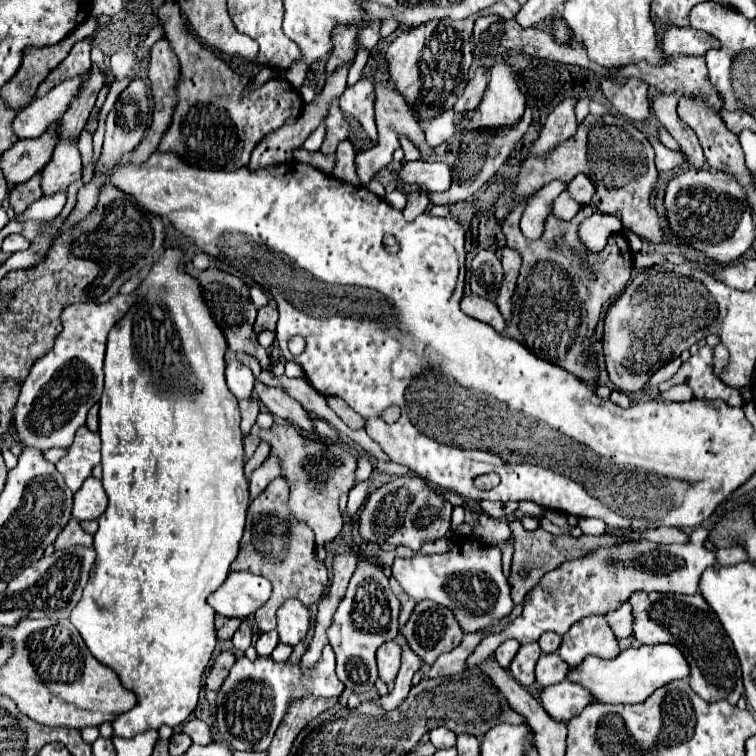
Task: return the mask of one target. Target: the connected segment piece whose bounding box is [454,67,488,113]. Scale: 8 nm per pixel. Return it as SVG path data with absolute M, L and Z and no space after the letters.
M480 67L472 73L472 79L468 81L464 93L458 97L456 105L454 105L454 111L456 113L470 113L474 109L478 109L482 97L484 97L484 89L488 85L488 75L486 71Z

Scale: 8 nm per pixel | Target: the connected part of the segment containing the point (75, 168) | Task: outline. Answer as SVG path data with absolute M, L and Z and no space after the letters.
M60 141L54 147L52 159L42 169L42 195L50 197L68 189L70 183L82 177L82 159L78 147L68 147Z

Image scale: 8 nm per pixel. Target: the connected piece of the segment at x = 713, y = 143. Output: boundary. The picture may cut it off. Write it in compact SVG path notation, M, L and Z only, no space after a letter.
M680 97L680 101L678 101L678 115L696 133L696 137L700 139L700 145L704 149L708 165L714 171L724 171L724 173L732 175L734 179L738 179L738 183L742 183L742 189L746 191L748 203L752 205L754 203L754 193L750 191L752 177L750 177L748 169L744 167L744 155L742 155L742 147L738 143L738 137L734 137L734 133L726 129L726 125L722 123L722 119L714 111L710 111L708 107L702 107L702 103L698 99L694 101L692 97Z

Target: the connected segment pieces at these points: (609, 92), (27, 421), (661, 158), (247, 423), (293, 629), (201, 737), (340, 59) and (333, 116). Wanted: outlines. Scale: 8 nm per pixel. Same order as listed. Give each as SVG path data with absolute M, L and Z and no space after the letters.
M602 79L602 93L612 107L630 121L646 121L650 115L648 85L640 79L628 79L626 85L614 85Z
M134 293L116 295L106 303L72 303L62 311L62 333L54 349L32 365L14 407L14 427L24 445L42 451L70 447L74 433L86 423L88 409L102 395L106 335L136 301Z
M650 137L650 143L652 143L654 151L656 151L656 169L658 169L658 171L670 171L670 169L674 169L676 165L688 161L682 153L670 151L668 147L664 147L660 141L656 141L656 139L652 139L652 137Z
M250 397L250 399L242 399L240 401L240 413L242 413L242 433L248 435L252 425L256 423L256 417L260 413L260 403L256 397Z
M288 599L278 609L278 633L280 641L286 645L300 643L310 627L308 609L298 599Z
M200 719L186 721L186 723L182 725L182 733L186 733L196 745L208 745L208 743L212 743L212 739L210 739L210 729L208 729L208 725L206 725L204 721L200 721Z
M338 27L332 35L334 41L334 49L330 53L330 59L326 63L326 77L330 77L342 63L352 63L356 57L356 49L358 49L358 31L354 31L354 27Z
M338 99L332 101L328 113L326 117L326 127L328 129L326 129L326 139L322 143L324 153L336 151L338 143L346 141L350 137L350 129L348 129L348 123L346 123L344 115L342 115Z

